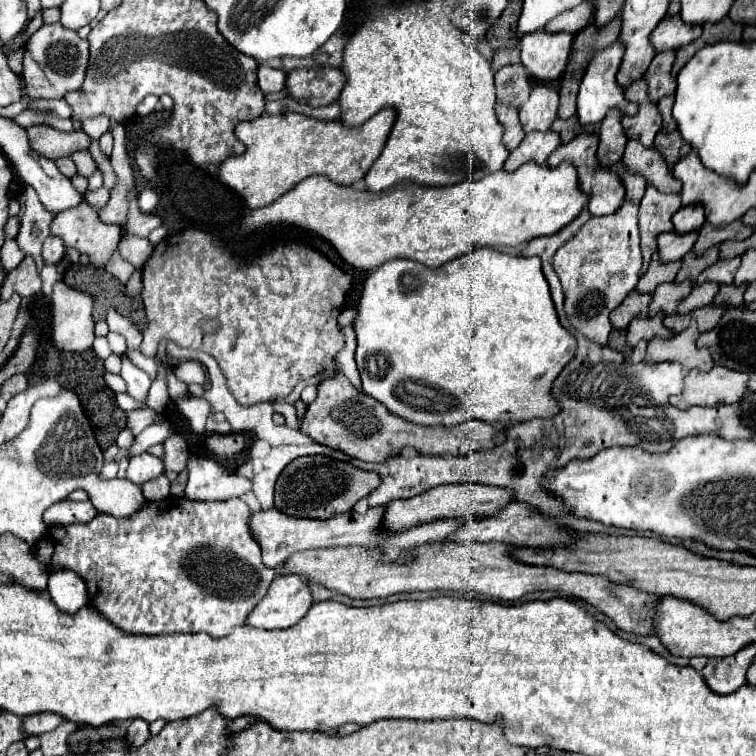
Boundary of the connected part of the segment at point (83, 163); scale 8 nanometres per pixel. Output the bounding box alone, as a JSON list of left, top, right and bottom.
[71,150,97,178]

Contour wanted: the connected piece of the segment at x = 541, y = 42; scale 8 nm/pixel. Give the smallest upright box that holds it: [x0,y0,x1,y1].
[521,32,571,82]

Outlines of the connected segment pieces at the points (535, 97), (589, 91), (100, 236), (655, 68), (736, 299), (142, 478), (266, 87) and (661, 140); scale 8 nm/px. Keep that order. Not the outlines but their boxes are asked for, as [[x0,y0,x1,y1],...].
[[519,86,559,132],[577,42,639,126],[51,202,121,268],[645,50,675,100],[713,284,747,306],[127,454,163,484],[257,64,285,94],[653,130,689,168]]

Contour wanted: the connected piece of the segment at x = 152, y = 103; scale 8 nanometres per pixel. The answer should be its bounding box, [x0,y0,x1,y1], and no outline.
[135,96,159,116]

